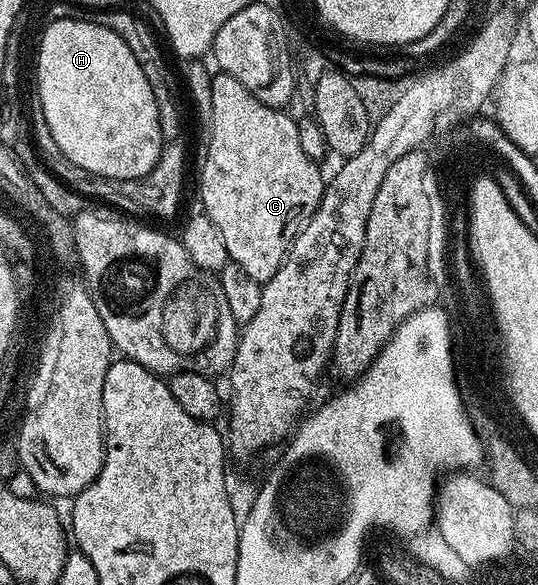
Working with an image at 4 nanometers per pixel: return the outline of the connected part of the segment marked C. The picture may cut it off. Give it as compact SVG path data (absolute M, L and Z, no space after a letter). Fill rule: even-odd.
M217 73L212 80L213 90L213 126L212 133L207 139L208 155L204 158L204 167L200 170L200 202L203 213L208 215L210 220L214 220L214 228L218 228L218 232L222 232L222 241L226 244L226 252L229 259L238 264L238 268L242 268L248 275L254 276L254 280L266 283L270 280L270 276L274 276L274 272L278 272L278 268L284 263L284 258L288 254L288 250L292 247L292 242L304 226L312 218L312 214L318 208L318 204L324 195L326 185L325 175L320 175L320 170L315 161L309 159L298 140L298 128L296 127L297 119L288 115L283 109L276 109L267 106L261 100L255 98L250 91L242 84L238 84L238 80L234 80L234 76L229 74Z

